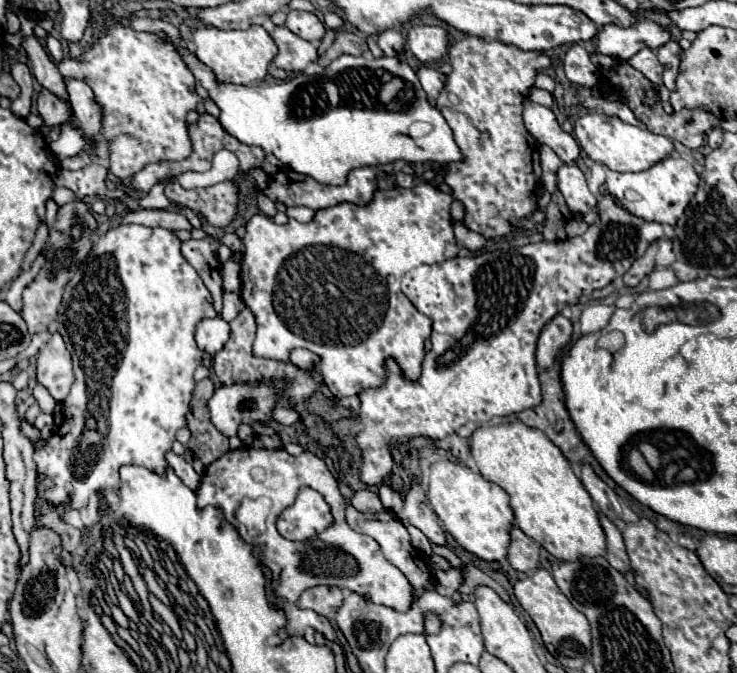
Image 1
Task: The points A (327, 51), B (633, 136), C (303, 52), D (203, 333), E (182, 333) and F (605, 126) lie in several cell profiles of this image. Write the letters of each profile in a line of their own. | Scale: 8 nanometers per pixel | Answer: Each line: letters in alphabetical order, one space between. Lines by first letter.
A
B F
C
D
E

